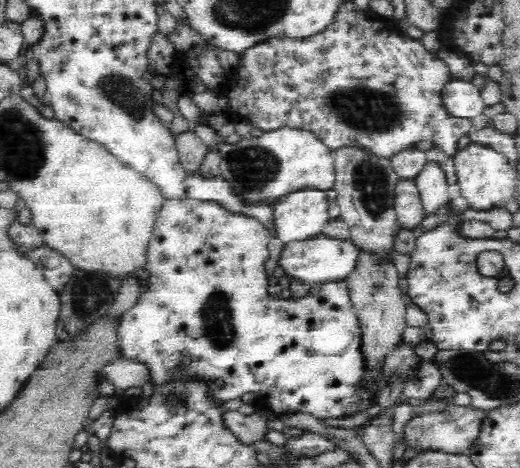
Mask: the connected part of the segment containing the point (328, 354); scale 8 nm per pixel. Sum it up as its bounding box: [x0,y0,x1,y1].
[119,199,424,421]

